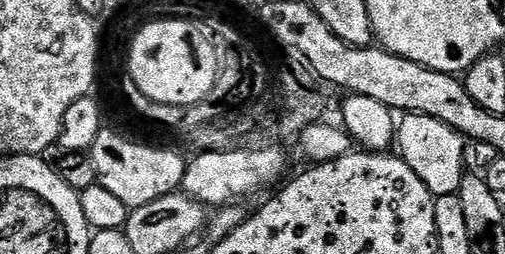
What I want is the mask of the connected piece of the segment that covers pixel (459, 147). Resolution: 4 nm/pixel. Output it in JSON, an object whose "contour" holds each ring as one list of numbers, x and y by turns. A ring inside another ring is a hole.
{"contour":[[424,114,404,115,397,126,396,147,399,156,405,160,432,195,456,194,465,177,463,164,467,162,466,139,447,124]]}

